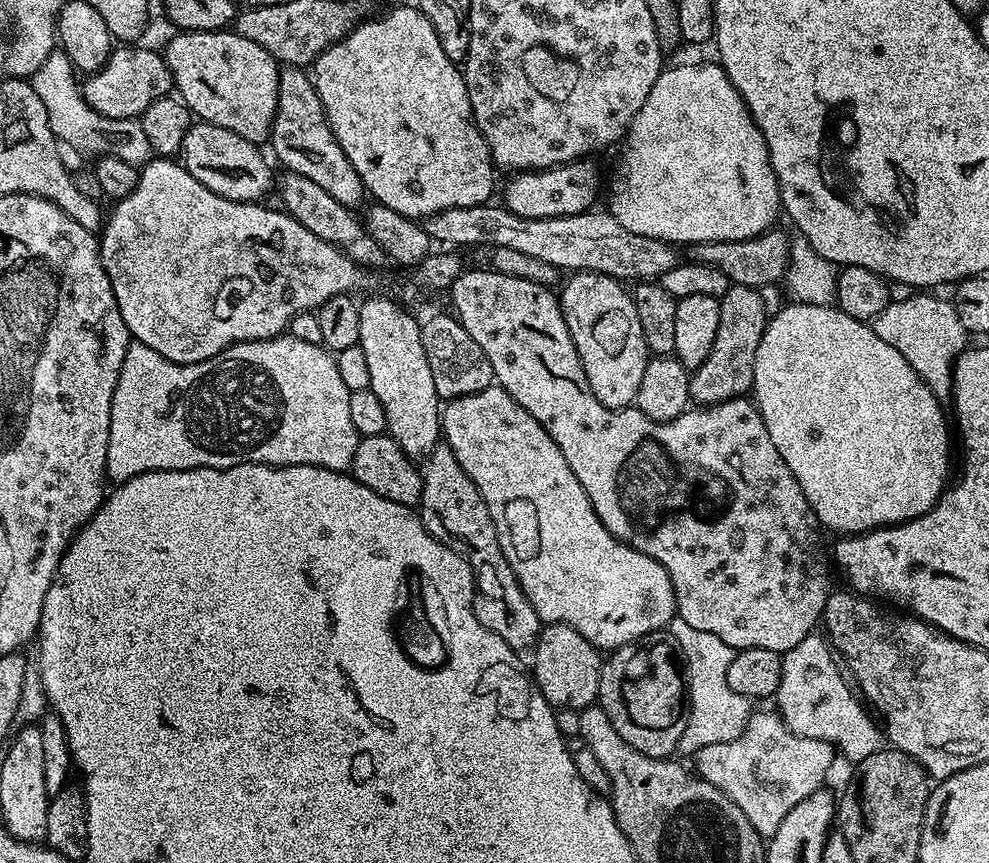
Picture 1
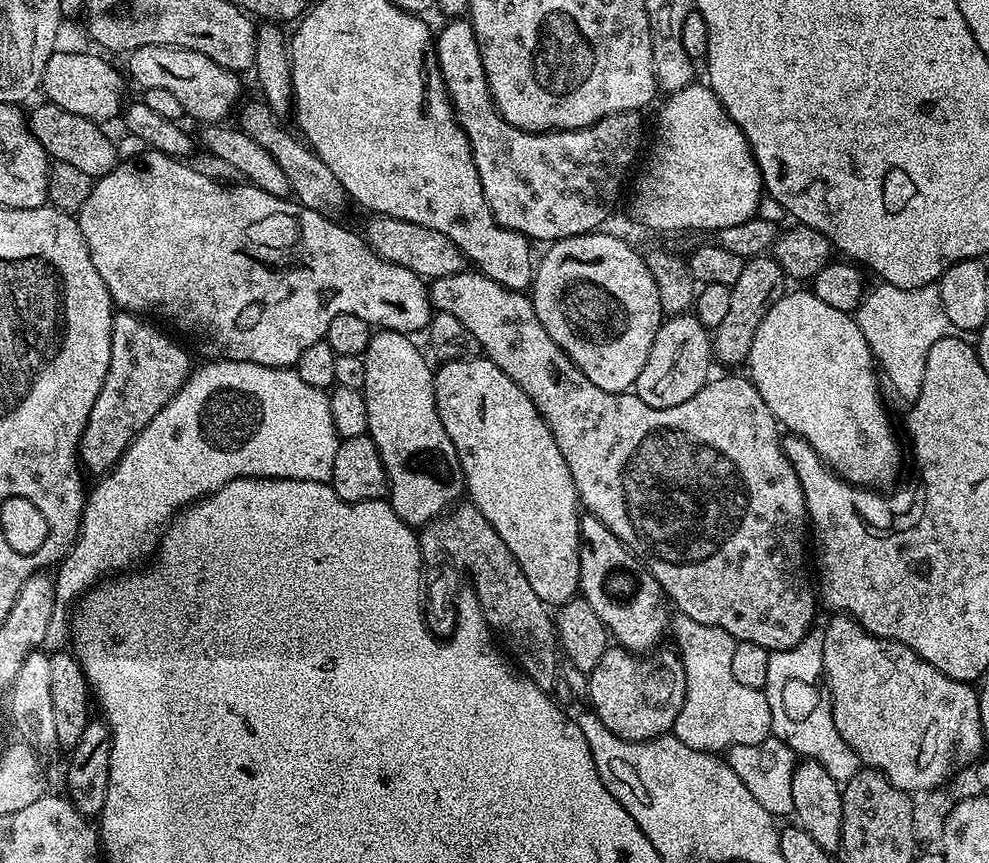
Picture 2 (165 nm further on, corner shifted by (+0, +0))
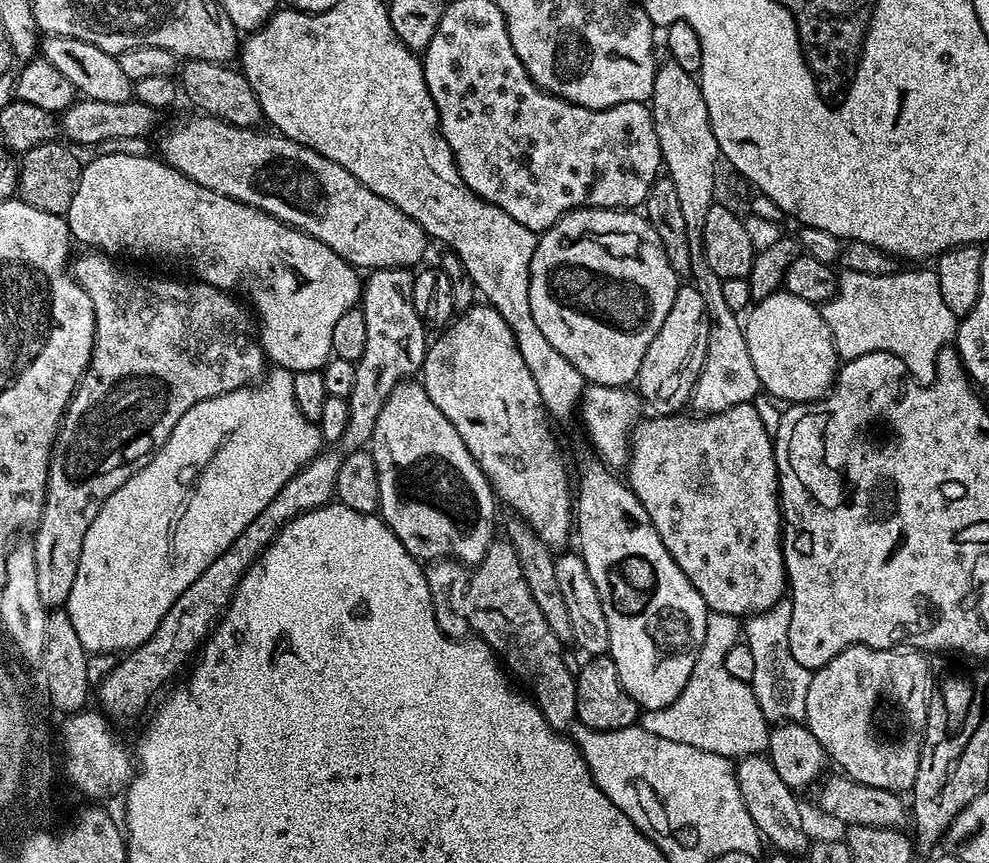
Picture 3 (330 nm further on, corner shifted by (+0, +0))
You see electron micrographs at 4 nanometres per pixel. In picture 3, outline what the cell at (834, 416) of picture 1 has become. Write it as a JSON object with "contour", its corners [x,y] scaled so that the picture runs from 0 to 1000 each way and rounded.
{"contour":[[[786,336],[759,353],[751,377],[758,416],[762,418],[762,429],[766,429],[774,455],[797,463],[793,466],[798,469],[817,468],[834,459],[845,438],[847,414],[833,363],[826,353]]]}

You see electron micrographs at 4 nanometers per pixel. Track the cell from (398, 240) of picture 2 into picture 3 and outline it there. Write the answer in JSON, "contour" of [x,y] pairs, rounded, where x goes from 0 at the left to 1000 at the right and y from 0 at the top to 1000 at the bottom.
{"contour":[[[195,132],[191,139],[178,144],[162,162],[161,184],[171,190],[176,197],[188,202],[200,216],[208,216],[208,220],[217,220],[220,225],[229,225],[246,236],[257,239],[274,250],[280,250],[289,257],[292,264],[300,264],[312,269],[322,280],[334,285],[338,294],[342,294],[350,305],[361,313],[379,313],[382,311],[411,311],[417,306],[424,307],[429,291],[435,284],[432,269],[419,257],[402,239],[390,234],[378,220],[366,216],[354,197],[346,197],[342,188],[334,188],[326,178],[313,174],[296,162],[280,155],[278,152],[261,153],[258,147],[246,148],[233,145],[216,134]]]}

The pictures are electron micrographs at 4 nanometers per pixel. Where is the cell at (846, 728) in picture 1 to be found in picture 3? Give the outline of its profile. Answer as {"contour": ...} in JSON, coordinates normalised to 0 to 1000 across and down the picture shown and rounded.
{"contour":[[[800,694],[788,695],[782,705],[767,709],[765,714],[757,714],[750,723],[750,742],[758,749],[758,758],[762,761],[762,786],[760,787],[760,803],[766,809],[766,818],[770,818],[770,827],[779,837],[809,837],[815,827],[815,800],[819,800],[819,786],[822,775],[810,772],[799,758],[799,707]]]}

